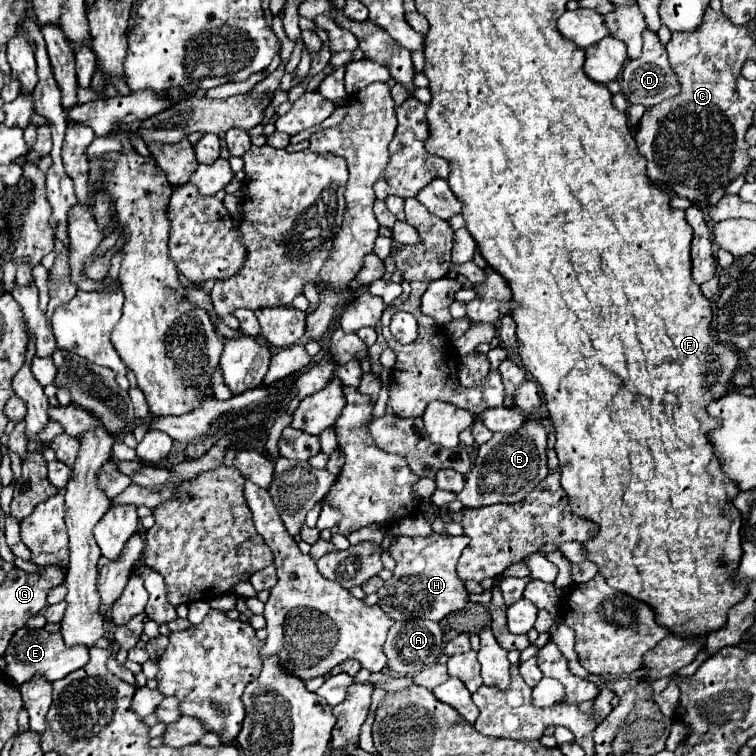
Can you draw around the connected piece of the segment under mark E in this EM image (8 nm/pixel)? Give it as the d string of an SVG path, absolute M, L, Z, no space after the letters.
M19 628L19 632L15 632L15 636L11 638L11 644L7 646L7 652L5 652L5 674L17 684L21 686L23 682L31 680L33 676L43 676L47 678L49 682L55 682L79 668L83 668L87 662L89 662L89 650L85 646L65 646L63 644L63 638L61 634L51 634L43 628L35 630L35 628Z

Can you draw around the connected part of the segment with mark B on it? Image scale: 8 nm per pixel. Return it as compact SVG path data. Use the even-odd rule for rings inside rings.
M535 416L527 418L525 426L513 434L493 434L493 438L489 442L481 444L477 460L475 460L471 472L467 474L467 484L457 494L457 500L461 500L465 508L483 508L483 506L499 504L499 502L513 504L513 502L525 500L527 494L547 476L547 454L545 454L545 450L547 450L547 430L535 422Z

